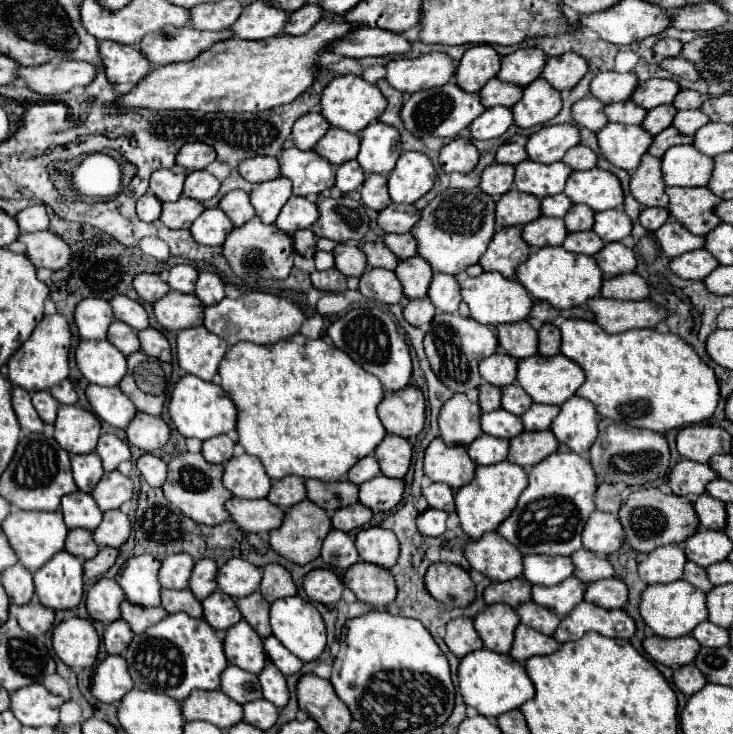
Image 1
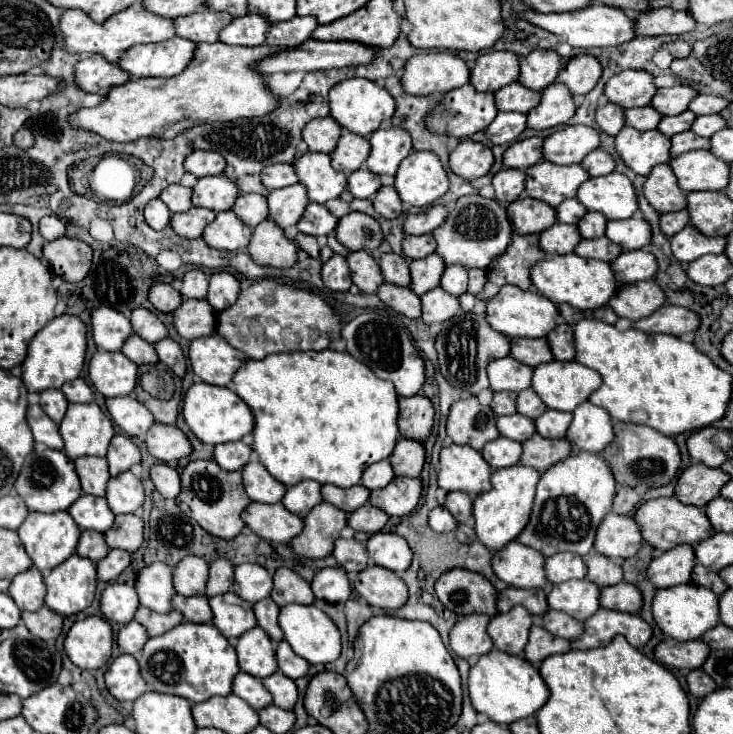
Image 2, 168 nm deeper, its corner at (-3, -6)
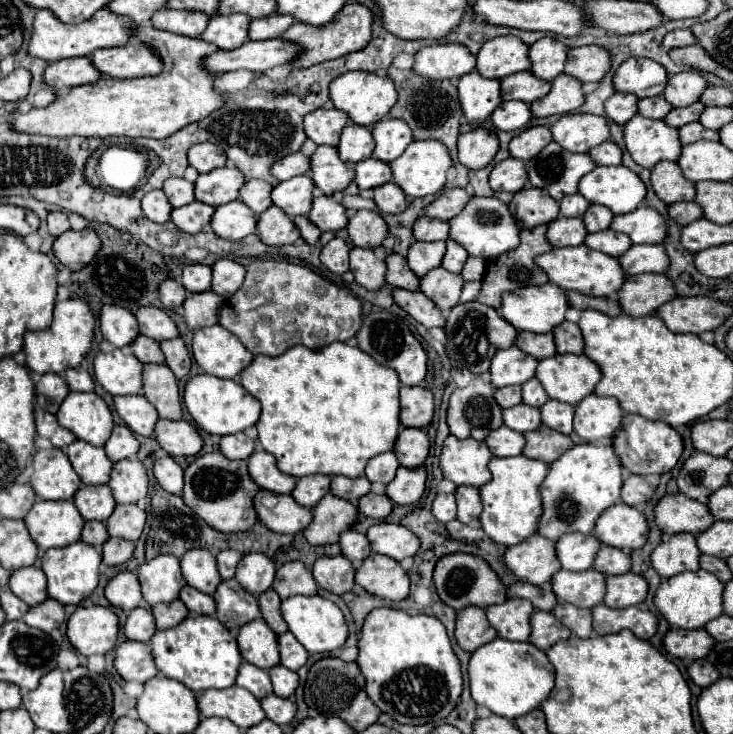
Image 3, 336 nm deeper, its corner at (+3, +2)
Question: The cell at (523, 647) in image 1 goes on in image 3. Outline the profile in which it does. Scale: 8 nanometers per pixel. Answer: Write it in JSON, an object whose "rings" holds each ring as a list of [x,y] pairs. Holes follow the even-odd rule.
{"rings":[[[535,611],[531,617],[531,627],[533,627],[533,633],[529,641],[543,651],[555,645],[557,641],[571,637],[571,631],[553,613],[547,613],[547,611]]]}

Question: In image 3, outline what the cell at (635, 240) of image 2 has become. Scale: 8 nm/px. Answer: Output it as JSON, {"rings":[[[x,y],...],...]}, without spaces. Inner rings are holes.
{"rings":[[[637,207],[631,213],[617,215],[611,229],[627,233],[633,243],[663,243],[667,237],[667,223],[663,215],[651,207]]]}

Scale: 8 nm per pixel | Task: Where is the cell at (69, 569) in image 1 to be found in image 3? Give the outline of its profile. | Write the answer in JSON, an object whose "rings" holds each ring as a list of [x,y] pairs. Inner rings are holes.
{"rings":[[[77,541],[73,545],[61,547],[61,549],[47,549],[41,557],[43,571],[47,575],[47,591],[51,599],[57,599],[63,605],[69,603],[81,603],[91,595],[91,591],[99,583],[99,565],[101,565],[101,553],[97,547],[87,545],[83,541]]]}

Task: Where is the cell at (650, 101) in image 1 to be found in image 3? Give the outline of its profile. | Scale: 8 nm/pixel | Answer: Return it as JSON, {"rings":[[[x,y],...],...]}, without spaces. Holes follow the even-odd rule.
{"rings":[[[683,71],[683,73],[669,77],[663,97],[673,107],[687,107],[699,101],[705,87],[707,87],[707,81],[699,71]]]}

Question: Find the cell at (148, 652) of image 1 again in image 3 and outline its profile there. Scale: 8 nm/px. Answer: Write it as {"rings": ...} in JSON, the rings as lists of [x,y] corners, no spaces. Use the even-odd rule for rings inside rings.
{"rings":[[[189,615],[177,627],[167,631],[157,631],[151,639],[153,657],[157,663],[159,673],[165,677],[177,679],[183,685],[191,687],[211,687],[211,689],[225,689],[235,685],[239,665],[243,661],[235,637],[217,617],[205,615]]]}

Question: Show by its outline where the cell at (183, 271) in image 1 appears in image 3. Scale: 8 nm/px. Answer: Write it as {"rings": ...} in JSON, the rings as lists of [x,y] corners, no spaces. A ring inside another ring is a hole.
{"rings":[[[189,263],[183,269],[181,283],[189,293],[199,293],[199,291],[211,289],[211,267],[201,265],[201,263]]]}

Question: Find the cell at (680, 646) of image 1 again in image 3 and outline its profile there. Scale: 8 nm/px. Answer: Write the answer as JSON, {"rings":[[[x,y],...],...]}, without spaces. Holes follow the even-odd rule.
{"rings":[[[671,629],[663,645],[665,649],[677,657],[677,659],[703,659],[711,651],[715,639],[705,631],[705,629],[695,629],[695,631],[681,631],[681,629]]]}

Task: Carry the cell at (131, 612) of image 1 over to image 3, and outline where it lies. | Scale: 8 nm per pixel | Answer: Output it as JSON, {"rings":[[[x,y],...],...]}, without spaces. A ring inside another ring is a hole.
{"rings":[[[173,601],[169,605],[155,605],[151,607],[153,615],[155,615],[155,623],[157,623],[157,629],[169,629],[169,627],[175,627],[179,625],[187,615],[189,615],[189,609],[185,607],[183,601]]]}

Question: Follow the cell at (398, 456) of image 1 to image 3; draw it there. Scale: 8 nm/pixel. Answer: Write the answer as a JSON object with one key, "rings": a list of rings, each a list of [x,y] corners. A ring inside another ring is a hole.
{"rings":[[[403,429],[395,443],[395,455],[403,467],[419,467],[429,455],[429,437],[425,429]]]}

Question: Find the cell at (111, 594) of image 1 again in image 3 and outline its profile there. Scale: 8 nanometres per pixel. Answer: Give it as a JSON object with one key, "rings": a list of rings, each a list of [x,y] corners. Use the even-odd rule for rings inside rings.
{"rings":[[[119,573],[113,577],[105,587],[105,597],[113,607],[119,607],[123,611],[131,611],[141,603],[141,585],[135,573]]]}

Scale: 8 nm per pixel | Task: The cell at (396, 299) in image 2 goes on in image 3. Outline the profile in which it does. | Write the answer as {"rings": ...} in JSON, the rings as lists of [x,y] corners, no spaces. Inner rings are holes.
{"rings":[[[393,289],[393,297],[401,309],[405,309],[413,319],[417,319],[427,329],[431,329],[431,327],[443,329],[445,327],[443,311],[431,299],[427,299],[421,291]]]}

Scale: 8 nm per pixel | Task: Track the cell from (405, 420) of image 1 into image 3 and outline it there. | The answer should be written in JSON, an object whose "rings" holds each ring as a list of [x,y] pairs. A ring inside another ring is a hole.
{"rings":[[[401,387],[401,425],[427,427],[433,419],[433,393],[425,387]]]}

